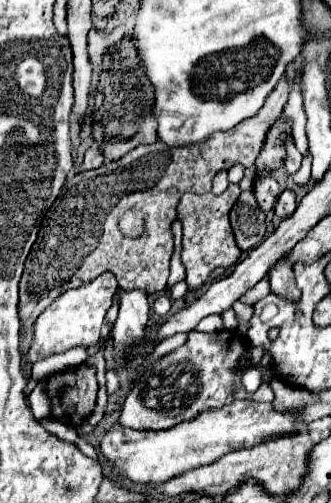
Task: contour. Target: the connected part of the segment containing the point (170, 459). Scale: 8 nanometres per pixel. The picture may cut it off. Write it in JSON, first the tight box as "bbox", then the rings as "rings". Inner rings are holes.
{"bbox":[99,399,299,483],"rings":[[[247,399],[215,411],[203,411],[199,417],[165,431],[137,431],[113,425],[103,435],[99,449],[121,479],[129,479],[133,483],[159,483],[163,479],[171,479],[171,475],[179,475],[179,471],[187,471],[187,467],[211,463],[211,459],[219,459],[219,455],[225,455],[235,447],[251,447],[259,441],[265,443],[265,439],[275,439],[279,433],[291,431],[295,425],[299,425],[295,415],[279,415],[273,411],[271,403]]]}

